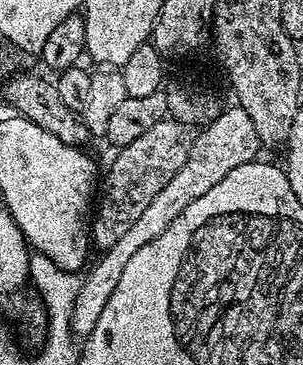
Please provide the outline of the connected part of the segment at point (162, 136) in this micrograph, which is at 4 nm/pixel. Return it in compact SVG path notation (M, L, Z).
M175 117L158 121L145 133L138 137L138 141L130 141L130 145L119 148L115 152L116 160L108 167L108 176L103 176L102 191L104 196L99 196L98 206L94 211L94 218L90 223L90 235L100 249L107 249L142 217L146 205L154 201L154 193L163 189L170 182L170 177L186 165L186 157L190 153L190 145L194 138L193 128L187 123L180 122Z

